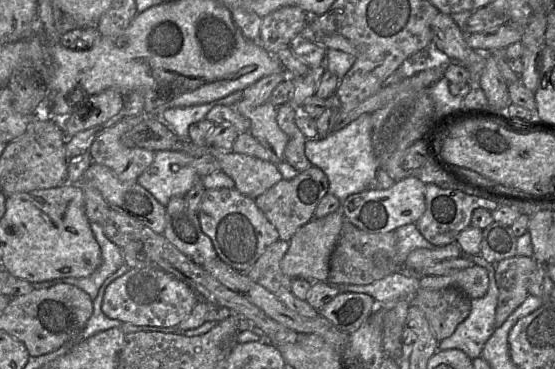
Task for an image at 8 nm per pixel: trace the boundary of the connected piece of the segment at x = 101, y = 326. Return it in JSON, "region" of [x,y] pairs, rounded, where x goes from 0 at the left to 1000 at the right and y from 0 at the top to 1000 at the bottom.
{"region":[[[222,715],[207,740],[198,745],[182,772],[175,805],[166,813],[168,821],[168,846],[160,862],[153,892],[148,897],[139,924],[151,921],[162,911],[168,911],[173,902],[195,894],[205,886],[218,886],[220,873],[209,864],[200,864],[193,859],[184,843],[184,818],[191,780],[202,767],[207,756],[220,748],[227,740],[234,724],[227,715]]]}

